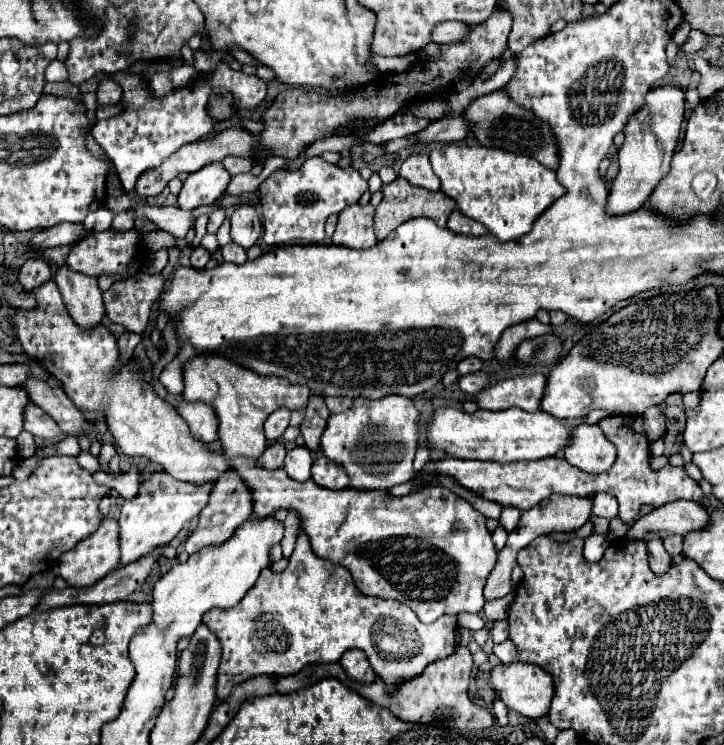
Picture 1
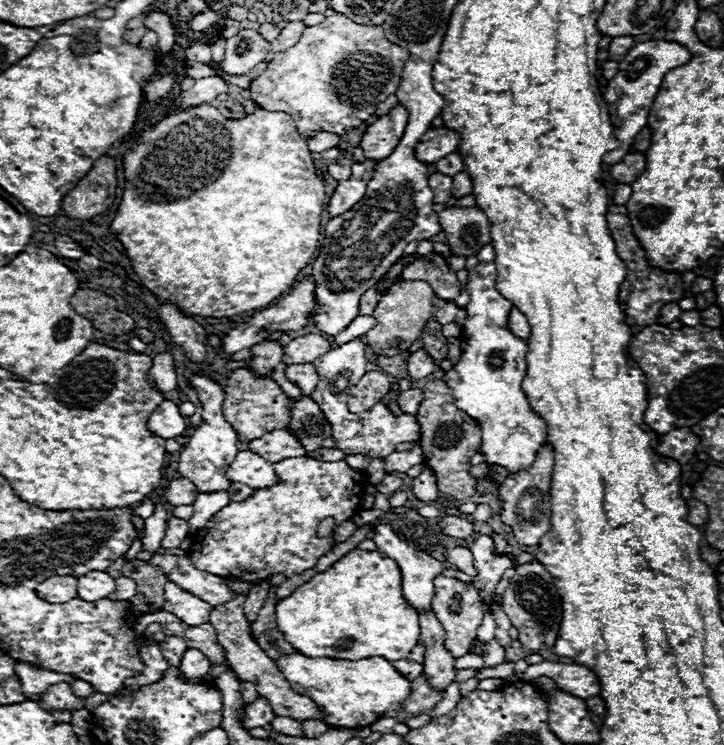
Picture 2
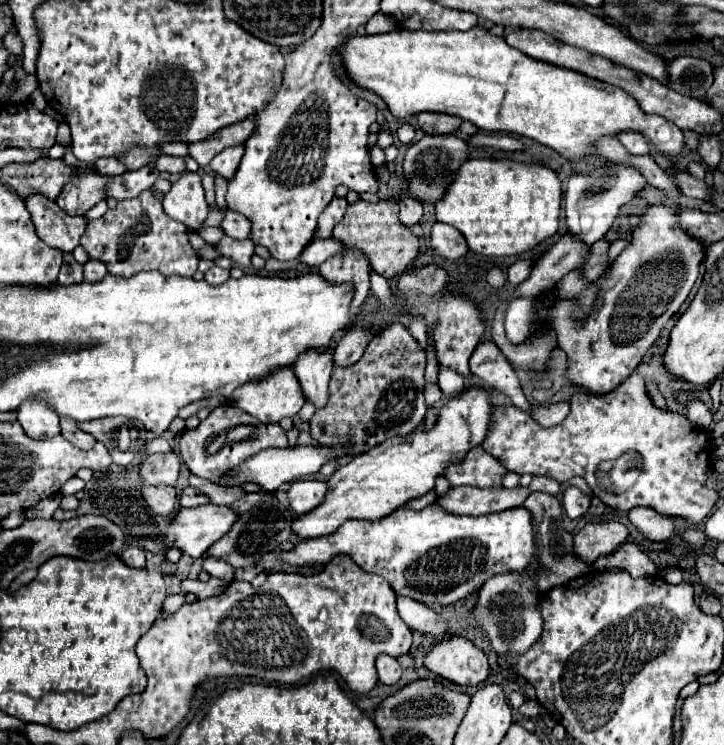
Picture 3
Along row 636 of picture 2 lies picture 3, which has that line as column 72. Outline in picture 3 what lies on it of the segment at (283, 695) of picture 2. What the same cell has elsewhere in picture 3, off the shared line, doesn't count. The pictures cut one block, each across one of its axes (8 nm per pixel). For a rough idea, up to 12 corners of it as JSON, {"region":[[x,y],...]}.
{"region":[[46,196],[26,198],[38,236],[72,252],[86,228]]}

